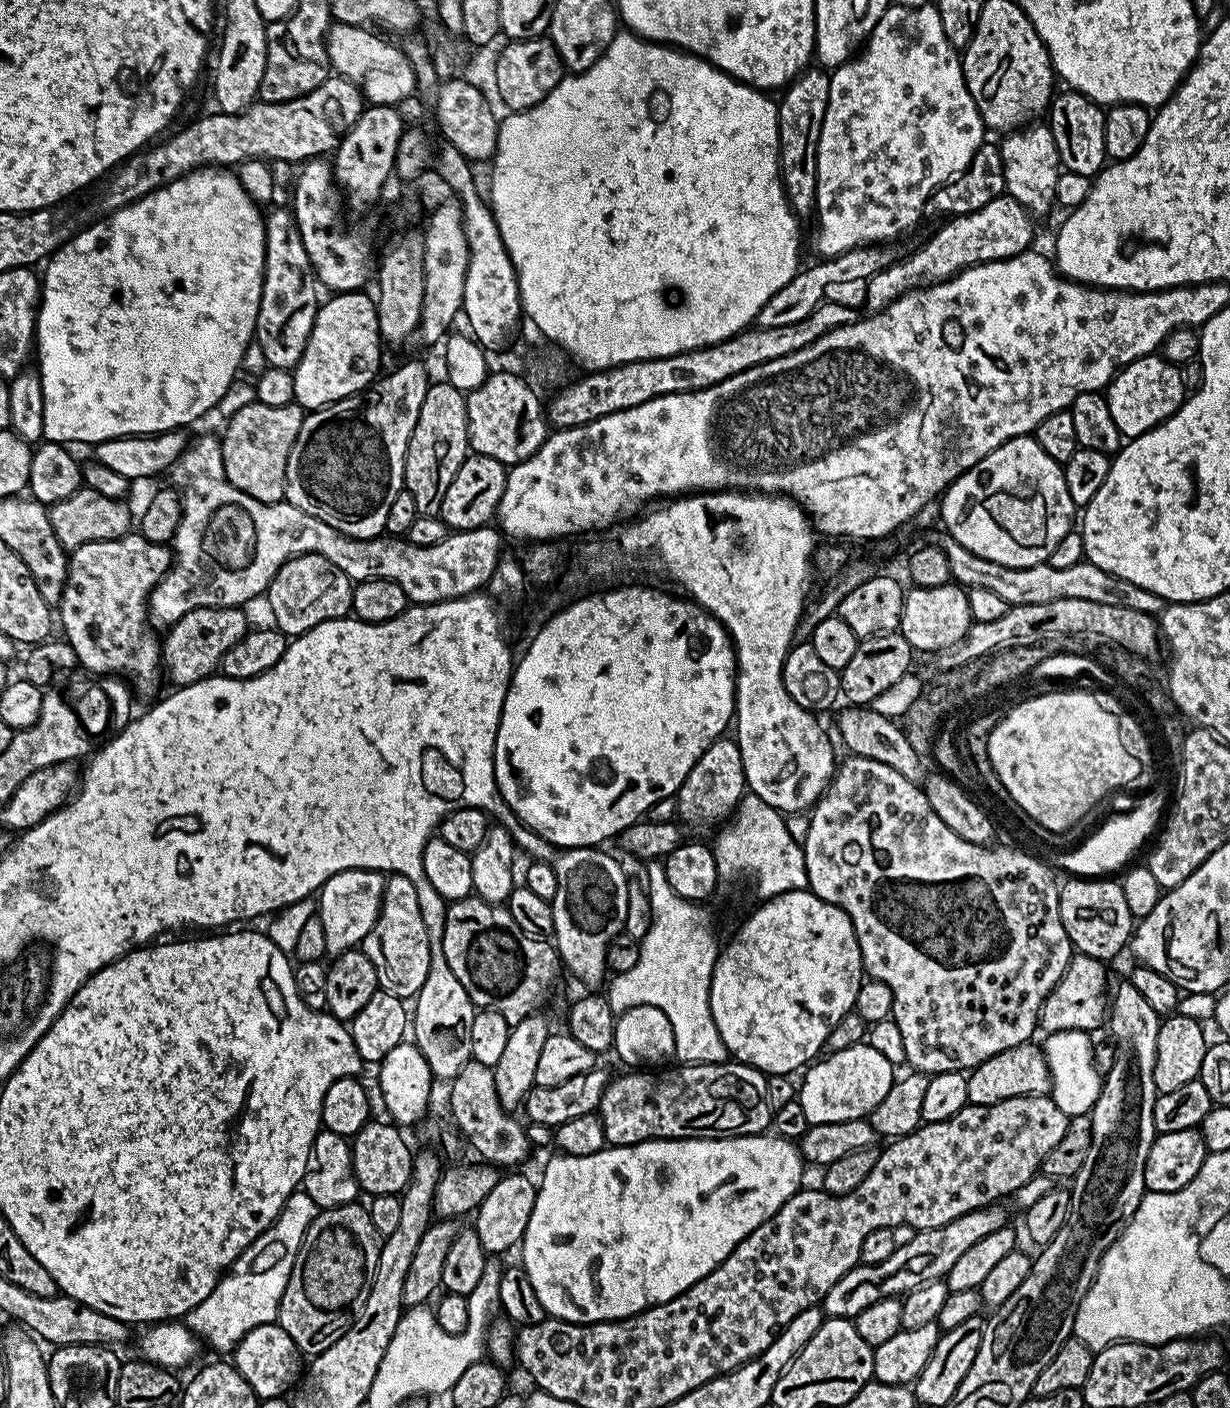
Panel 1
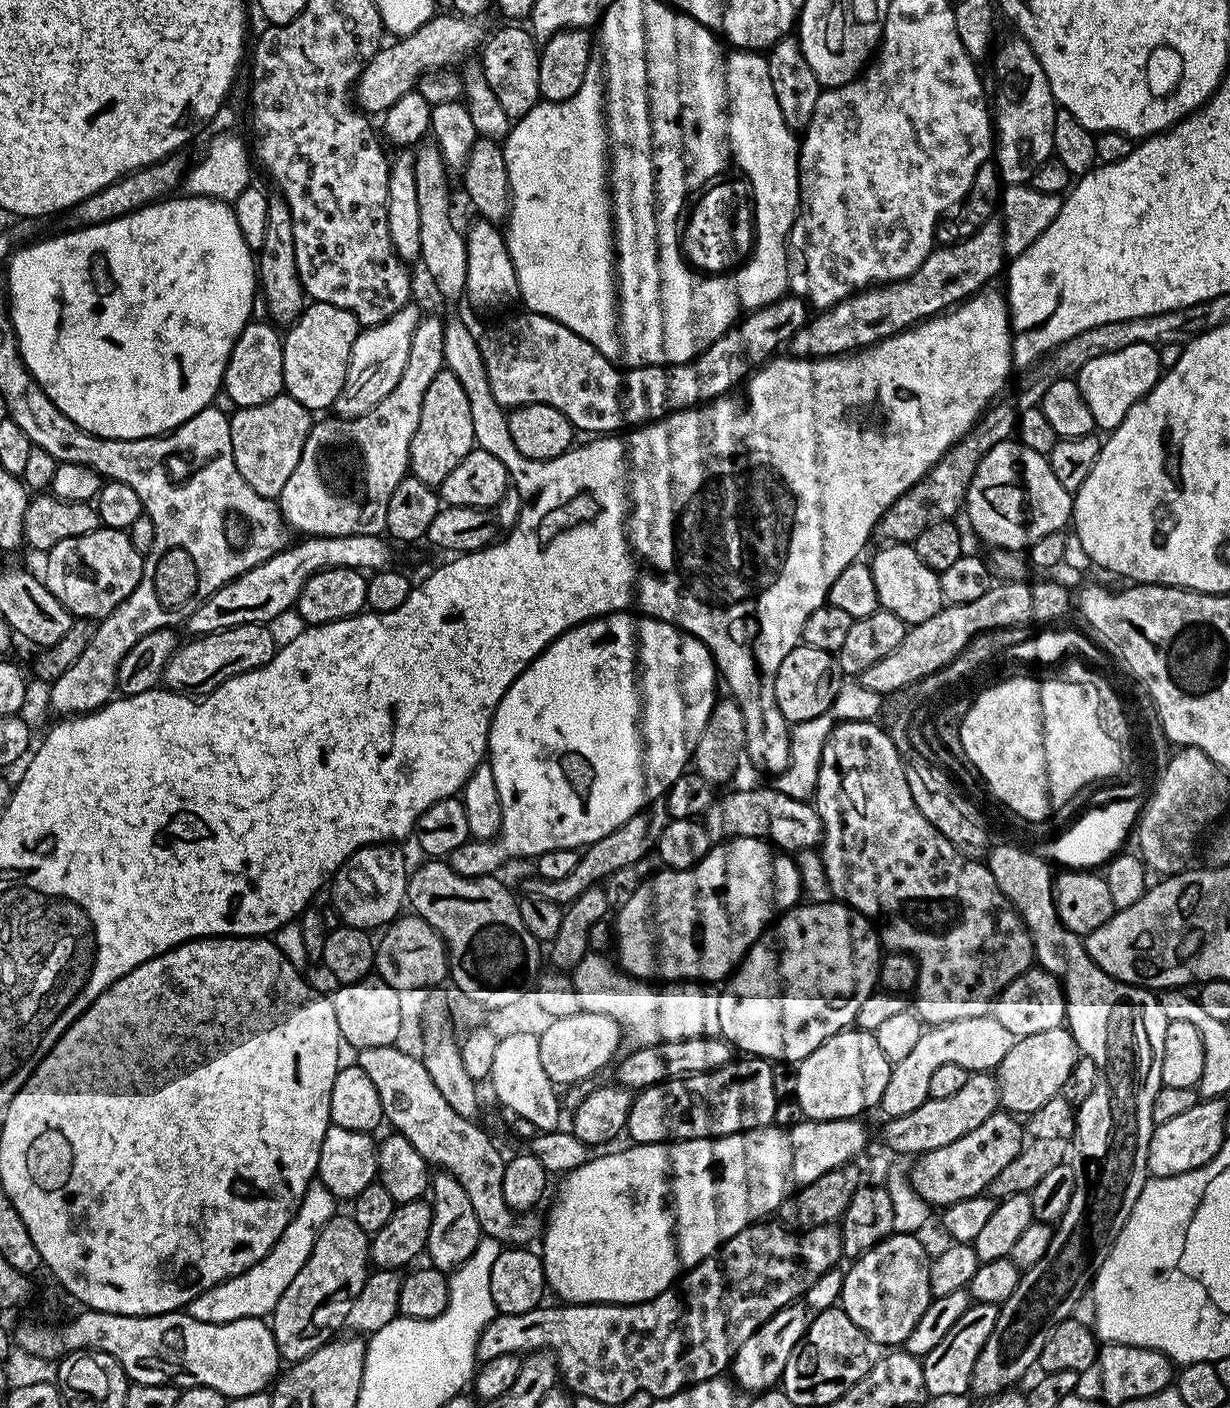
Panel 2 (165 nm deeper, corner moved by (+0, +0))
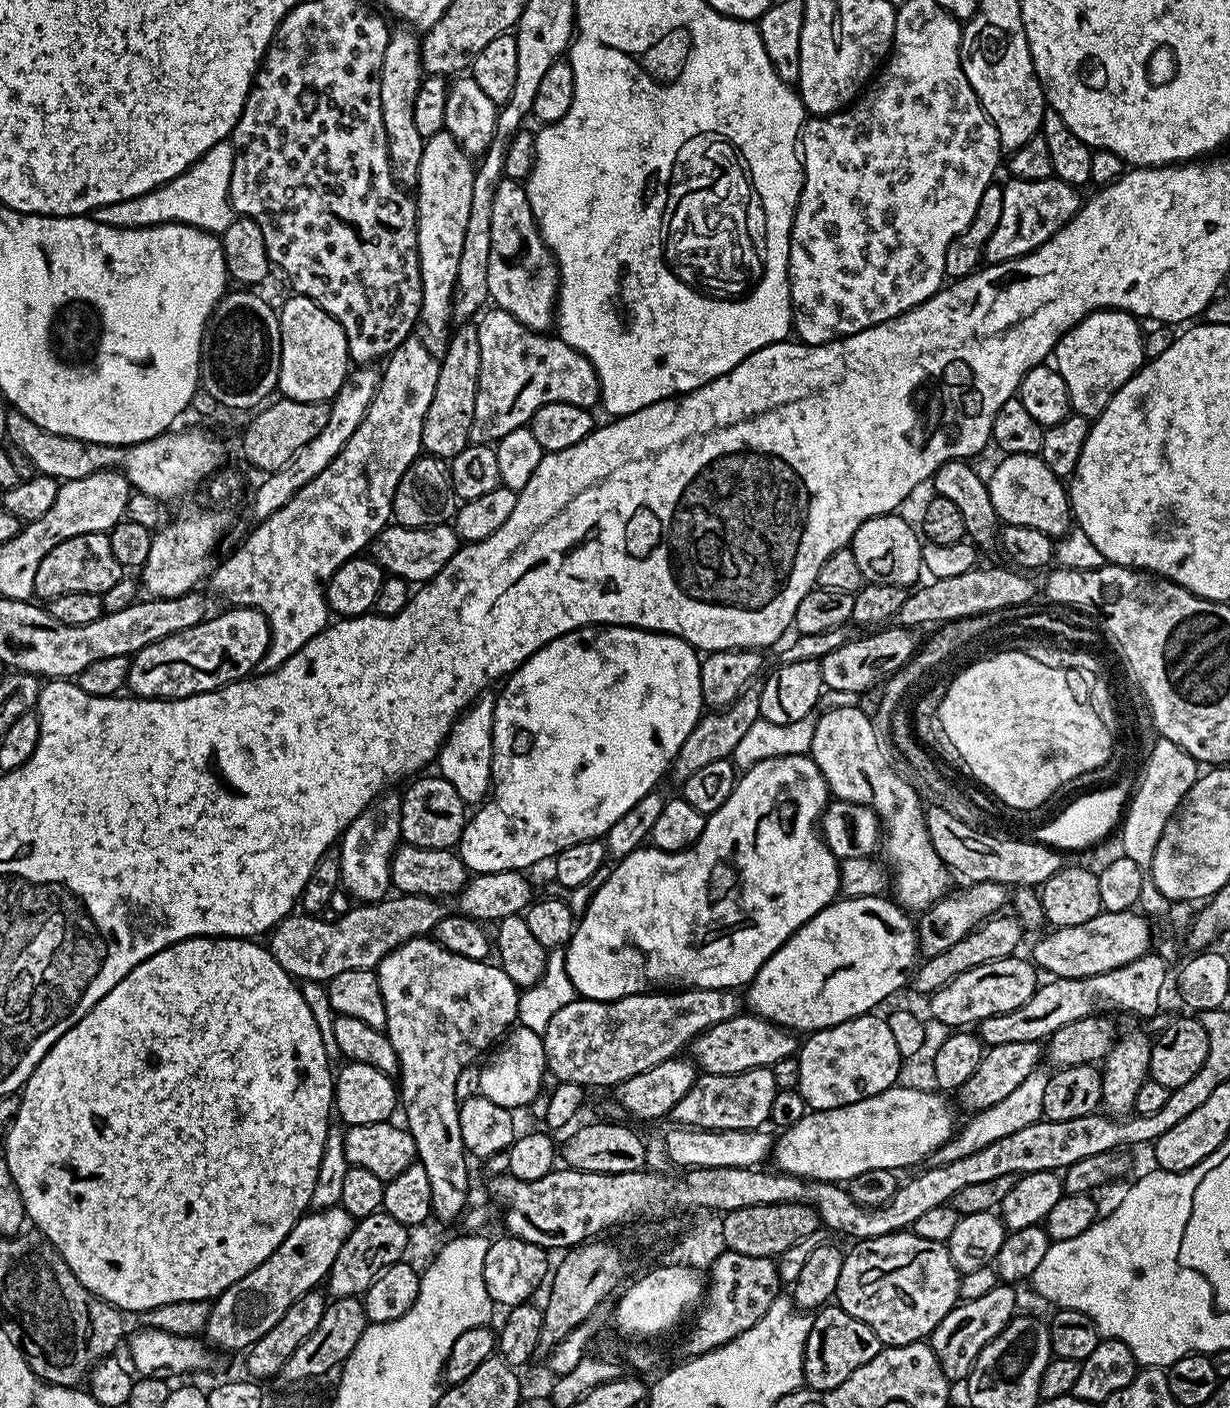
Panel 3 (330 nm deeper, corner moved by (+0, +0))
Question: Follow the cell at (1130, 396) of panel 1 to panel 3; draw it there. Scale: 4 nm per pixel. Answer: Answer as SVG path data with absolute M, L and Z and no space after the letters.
M1101 308L1099 312L1091 312L1086 318L1079 320L1075 326L1056 343L1054 367L1062 374L1062 382L1066 382L1066 390L1070 390L1072 412L1077 416L1095 418L1106 410L1112 395L1122 387L1134 373L1143 368L1145 333L1140 330L1141 321L1130 312L1119 312L1116 308Z

